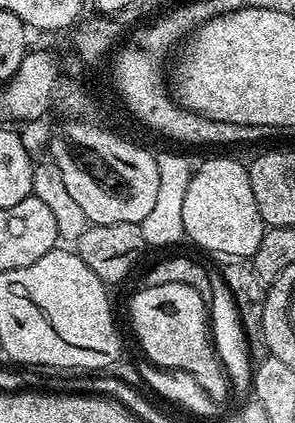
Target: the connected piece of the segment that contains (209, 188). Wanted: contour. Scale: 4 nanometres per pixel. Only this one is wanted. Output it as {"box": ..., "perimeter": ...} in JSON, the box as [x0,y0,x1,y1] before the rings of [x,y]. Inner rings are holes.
{"box":[182,158,265,259],"perimeter":[[[208,158],[204,163],[195,167],[192,179],[190,180],[190,188],[186,188],[186,201],[182,203],[182,224],[184,225],[184,233],[187,241],[197,242],[204,250],[213,250],[216,254],[231,258],[251,259],[254,252],[258,252],[258,244],[262,244],[262,236],[265,232],[264,221],[258,212],[258,204],[254,204],[254,191],[250,189],[250,176],[248,175],[247,165],[242,161],[235,162],[232,158]]]}

